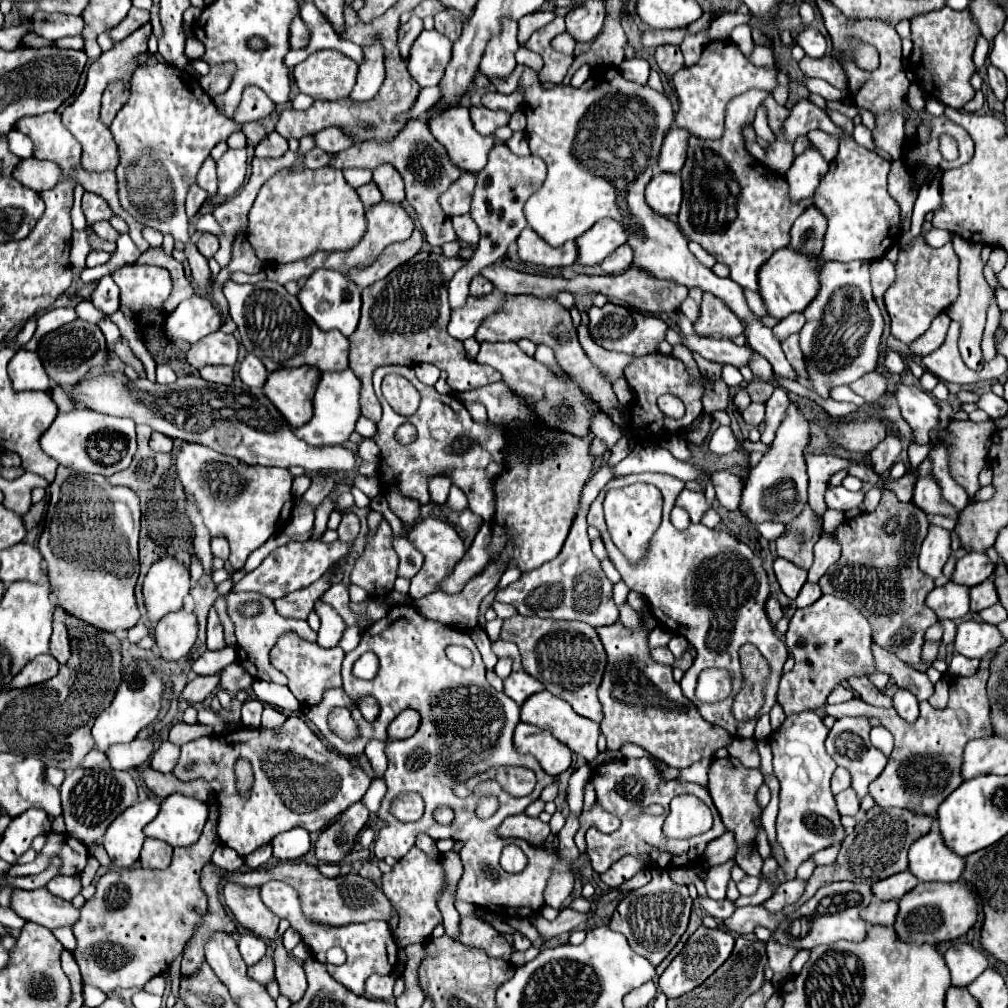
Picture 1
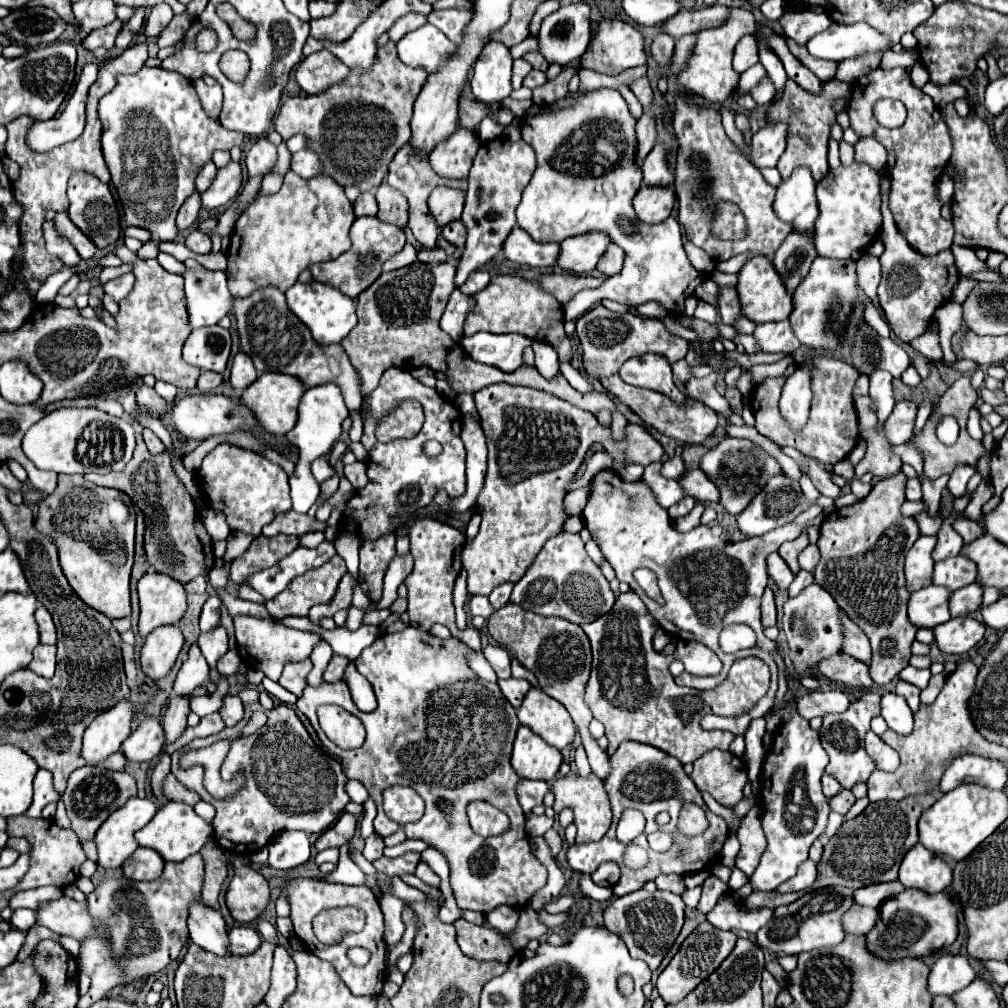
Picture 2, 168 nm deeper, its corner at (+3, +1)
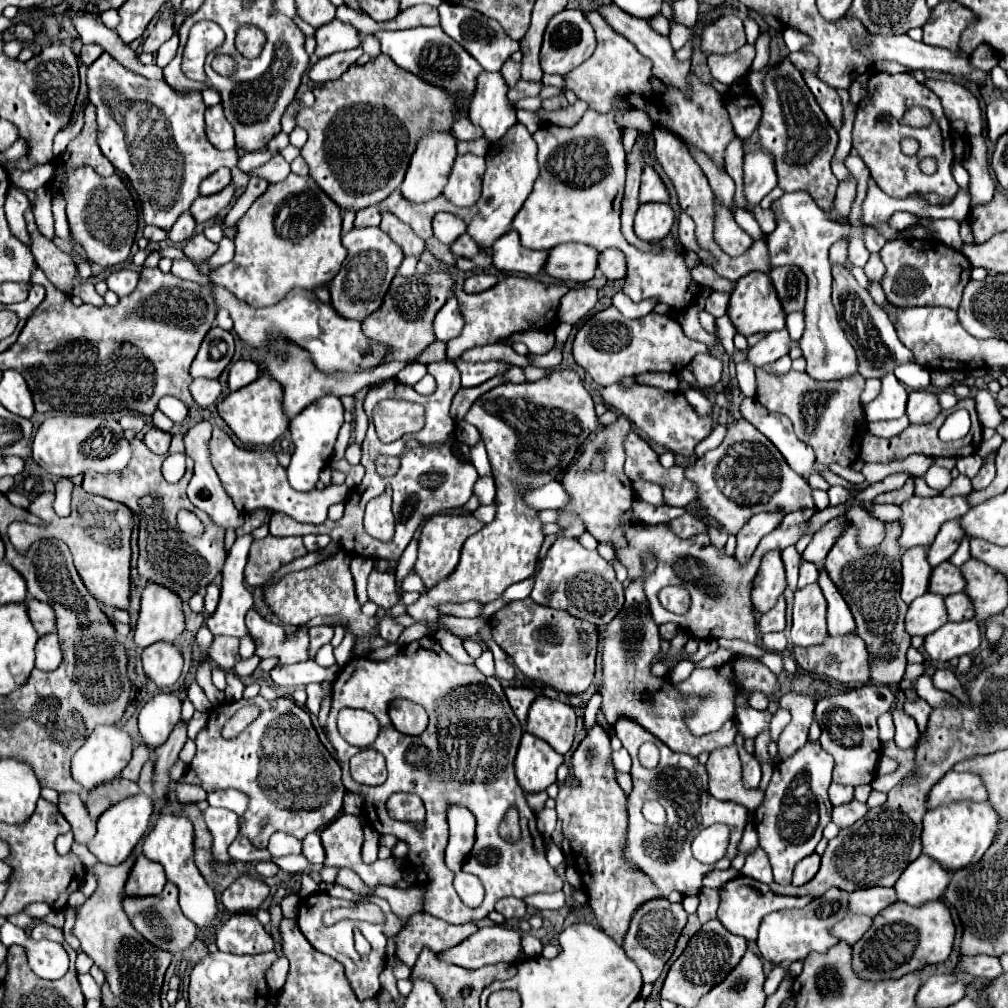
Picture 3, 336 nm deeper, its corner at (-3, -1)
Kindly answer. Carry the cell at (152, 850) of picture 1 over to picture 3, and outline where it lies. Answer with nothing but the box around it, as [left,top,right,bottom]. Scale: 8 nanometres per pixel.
[126,854,166,896]

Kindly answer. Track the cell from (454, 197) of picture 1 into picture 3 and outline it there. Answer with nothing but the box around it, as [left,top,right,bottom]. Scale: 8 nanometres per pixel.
[432,212,466,246]

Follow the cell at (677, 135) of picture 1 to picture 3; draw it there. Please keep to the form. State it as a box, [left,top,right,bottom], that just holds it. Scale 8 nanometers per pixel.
[640,166,668,204]

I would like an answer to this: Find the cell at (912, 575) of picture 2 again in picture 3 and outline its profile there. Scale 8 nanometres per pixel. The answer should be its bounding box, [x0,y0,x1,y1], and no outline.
[900,548,930,604]

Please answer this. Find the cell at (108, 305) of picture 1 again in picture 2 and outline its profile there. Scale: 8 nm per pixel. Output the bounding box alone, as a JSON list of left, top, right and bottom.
[104,272,134,302]

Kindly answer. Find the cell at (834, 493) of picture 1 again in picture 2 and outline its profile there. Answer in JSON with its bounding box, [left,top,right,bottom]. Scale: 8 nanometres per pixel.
[806,458,842,500]

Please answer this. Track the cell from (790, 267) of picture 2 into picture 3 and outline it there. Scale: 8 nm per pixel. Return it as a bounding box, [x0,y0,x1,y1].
[770,266,806,314]

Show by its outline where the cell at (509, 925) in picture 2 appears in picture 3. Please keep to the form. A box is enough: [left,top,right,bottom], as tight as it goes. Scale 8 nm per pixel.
[496,898,526,920]

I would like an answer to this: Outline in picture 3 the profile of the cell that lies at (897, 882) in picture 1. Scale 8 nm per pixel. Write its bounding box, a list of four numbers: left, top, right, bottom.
[848,888,896,918]

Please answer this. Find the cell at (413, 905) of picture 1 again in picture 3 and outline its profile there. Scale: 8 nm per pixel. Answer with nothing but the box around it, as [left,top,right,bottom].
[380,966,400,1000]

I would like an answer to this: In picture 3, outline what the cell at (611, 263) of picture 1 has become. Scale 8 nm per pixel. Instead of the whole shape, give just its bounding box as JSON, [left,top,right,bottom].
[598,248,626,282]

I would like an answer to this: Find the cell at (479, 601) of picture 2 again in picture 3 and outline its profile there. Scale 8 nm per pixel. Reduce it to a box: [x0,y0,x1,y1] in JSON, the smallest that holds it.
[436,602,482,618]

